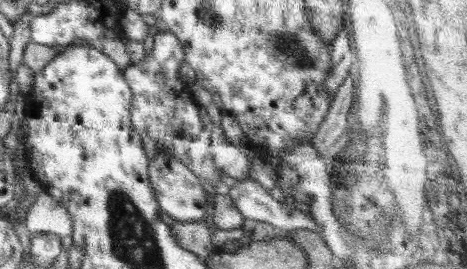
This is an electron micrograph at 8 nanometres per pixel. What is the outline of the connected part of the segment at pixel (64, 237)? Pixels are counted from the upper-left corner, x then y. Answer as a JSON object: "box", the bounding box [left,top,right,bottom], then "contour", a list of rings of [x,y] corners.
{"box":[24,192,73,249],"contour":[[[41,192],[27,211],[24,222],[27,230],[34,235],[53,233],[62,241],[62,249],[72,247],[73,220],[63,208],[46,192]]]}

